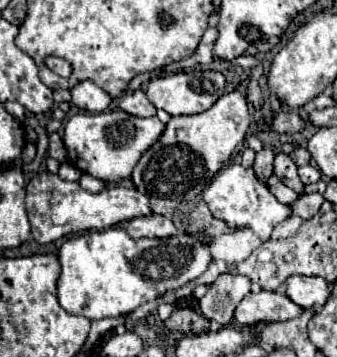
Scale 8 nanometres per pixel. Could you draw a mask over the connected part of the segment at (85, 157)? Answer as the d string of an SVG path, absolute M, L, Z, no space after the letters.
M120 108L104 110L98 114L80 112L72 116L64 126L64 146L68 162L80 168L84 174L90 174L102 182L120 182L130 178L134 166L138 164L138 158L162 136L162 130L166 126L158 120L158 116L152 118L138 118L132 114L126 114Z

